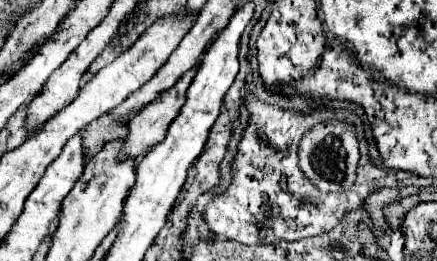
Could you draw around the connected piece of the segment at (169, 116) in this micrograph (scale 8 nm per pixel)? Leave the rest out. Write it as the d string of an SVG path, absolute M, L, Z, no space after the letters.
M202 57L198 59L198 65L192 67L190 71L186 71L168 91L164 91L164 95L160 95L160 99L156 99L156 103L148 103L148 107L144 107L140 111L140 115L136 115L130 123L128 123L128 139L124 145L122 155L124 157L142 157L144 153L150 151L152 145L160 143L166 135L168 125L172 123L172 119L178 115L178 111L182 109L184 101L186 101L186 91L198 71L202 63Z

